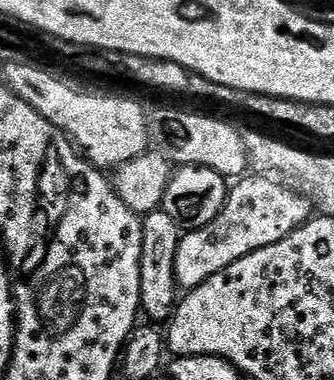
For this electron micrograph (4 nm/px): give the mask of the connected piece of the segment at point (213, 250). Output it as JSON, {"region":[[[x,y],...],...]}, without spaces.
{"region":[[[270,176],[254,177],[258,178],[239,177],[229,187],[224,208],[220,208],[212,224],[183,233],[176,252],[176,280],[183,291],[195,290],[228,264],[284,240],[284,236],[310,221],[312,203],[305,193],[289,190],[285,181]]]}

